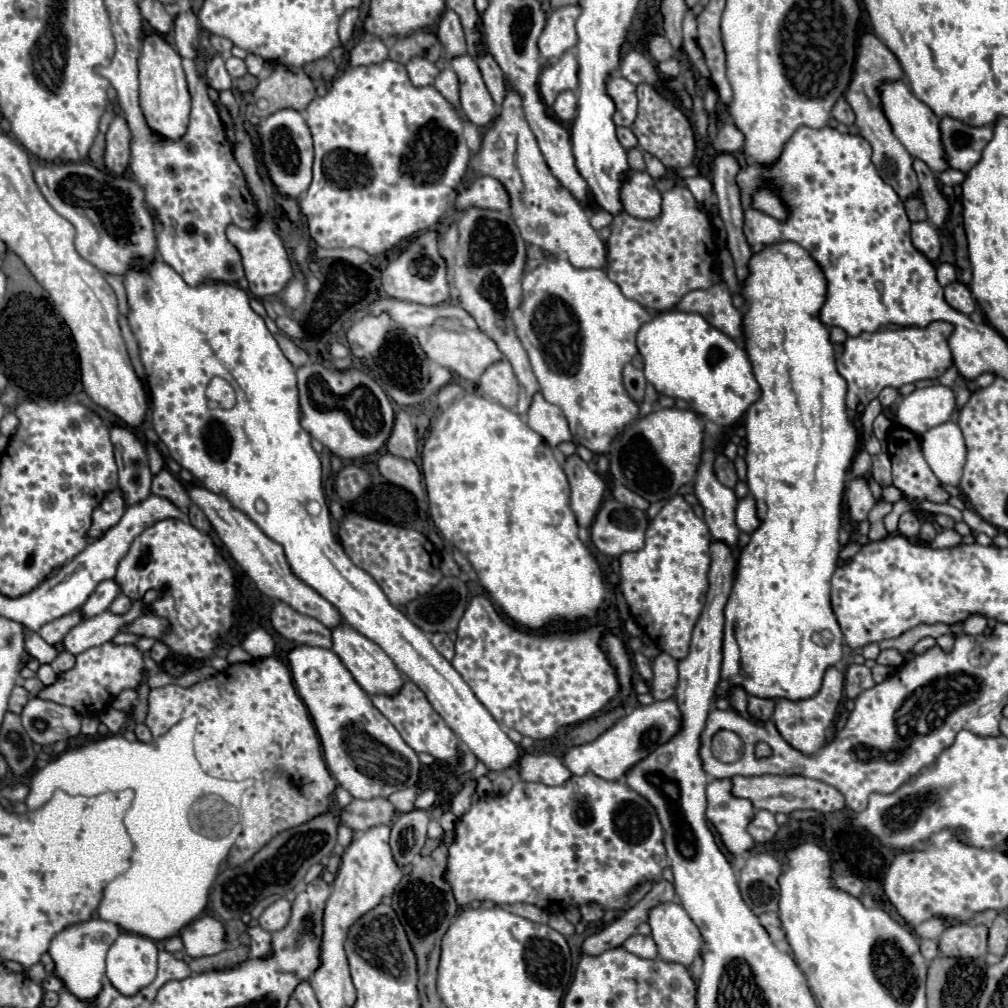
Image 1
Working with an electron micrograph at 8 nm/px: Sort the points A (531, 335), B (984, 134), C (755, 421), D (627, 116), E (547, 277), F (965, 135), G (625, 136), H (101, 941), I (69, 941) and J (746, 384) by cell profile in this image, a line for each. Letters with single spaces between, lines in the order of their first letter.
A E
B F
C
D
G
H I
J

